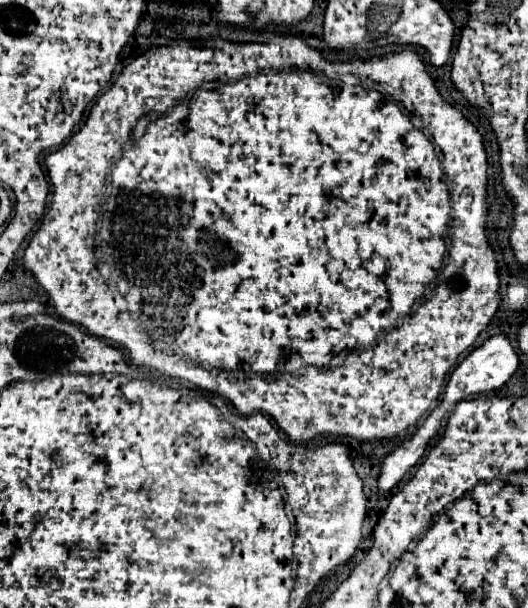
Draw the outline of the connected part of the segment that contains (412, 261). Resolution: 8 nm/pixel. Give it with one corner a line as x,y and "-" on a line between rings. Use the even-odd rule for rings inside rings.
273,34
273,42
271,42
271,44
233,44
233,42
223,42
223,40
207,40
207,46
205,46
205,44
199,44
199,42
191,42
191,44
189,44
189,40
173,40
173,42
171,42
171,44
169,44
169,46
161,46
161,48
153,48
153,50
149,50
149,52
147,52
147,54
143,54
143,56
139,56
139,58
135,58
135,60
133,60
133,62
131,62
131,64
129,64
129,66
127,66
127,68
123,68
123,72
121,72
121,74
119,74
119,78
117,78
117,82
115,82
115,84
113,84
113,86
111,86
111,90
107,90
107,92
105,92
105,94
103,94
103,96
105,96
105,98
99,98
99,100
97,100
97,104
95,104
95,106
93,106
93,108
91,108
91,116
89,116
89,118
87,118
87,122
85,122
85,124
83,124
83,128
81,128
81,130
79,130
79,132
75,132
75,134
73,134
73,136
71,136
71,138
69,138
69,142
67,142
67,144
65,144
65,146
63,146
63,148
59,148
59,150
57,150
57,152
53,152
53,154
49,154
49,156
47,156
47,160
45,160
45,164
47,164
47,170
49,170
49,180
51,180
51,184
53,184
53,202
51,202
51,208
49,208
49,212
47,212
47,214
45,214
45,218
43,218
43,222
41,222
41,226
39,226
39,230
38,230
38,231
37,231
37,232
35,232
35,236
33,236
33,238
31,238
31,242
29,242
29,246
27,246
27,250
25,250
25,256
23,256
23,262
25,262
25,268
27,268
27,270
31,270
31,272
33,272
33,276
35,276
35,278
37,278
37,282
39,282
39,284
41,284
41,286
43,286
43,288
45,288
45,292
47,292
47,294
49,294
49,296
51,296
51,300
53,300
53,304
55,304
55,310
57,310
57,314
61,314
61,316
63,316
63,318
65,318
65,320
69,320
69,322
73,322
73,324
77,324
77,326
83,326
83,328
85,328
85,330
87,330
87,332
89,332
89,334
93,334
93,336
97,336
97,338
103,338
103,340
109,340
109,342
113,342
113,344
117,344
117,346
123,346
123,348
127,348
127,352
129,352
129,354
131,354
131,362
133,362
133,364
135,364
135,366
145,366
145,368
149,368
149,370
159,370
159,372
163,372
163,374
167,374
167,376
173,376
173,378
183,378
183,380
189,380
189,382
193,382
193,384
197,384
197,366
201,366
201,364
207,364
207,366
213,366
213,368
225,368
225,370
231,370
231,372
235,372
235,370
243,370
243,372
245,372
245,374
239,374
239,372
237,372
237,394
221,394
221,396
225,396
225,398
229,398
229,400
231,400
231,402
233,402
233,406
235,406
235,408
237,408
237,412
239,412
239,414
243,414
243,416
249,416
249,414
253,414
253,412
263,412
263,414
269,414
269,416
273,416
273,420
277,420
277,426
279,426
279,428
281,428
281,430
283,430
283,432
285,432
285,434
287,434
287,436
289,436
289,438
291,438
291,440
293,440
293,442
309,442
309,440
313,440
313,438
317,438
317,436
331,436
331,438
337,438
337,436
353,436
353,438
357,438
357,440
391,440
391,438
395,438
395,436
397,436
397,434
403,434
403,432
407,432
407,430
409,430
409,428
413,428
413,426
415,426
415,424
417,424
417,422
419,422
419,420
421,420
421,418
423,418
423,416
425,416
425,414
427,414
427,412
429,412
429,410
431,410
431,406
433,406
433,404
435,404
435,402
437,402
437,398
439,398
439,394
441,394
441,392
443,392
443,386
445,386
445,376
447,376
447,372
449,372
449,370
451,370
451,368
453,368
453,366
455,366
455,364
457,364
457,360
459,360
459,358
461,358
461,354
463,354
463,352
467,352
467,350
469,350
469,348
471,348
471,346
473,346
473,342
475,342
475,338
477,338
477,336
479,336
479,334
481,334
481,332
483,332
483,330
485,330
485,328
487,328
487,324
489,324
489,320
491,320
491,318
493,318
493,314
495,314
495,312
497,312
497,308
499,308
499,302
501,302
501,298
499,298
499,292
497,292
497,290
499,290
499,274
497,274
497,262
495,262
495,254
493,254
493,250
491,250
491,246
489,246
489,244
487,244
487,236
485,236
485,220
487,220
487,200
485,200
485,198
487,198
487,192
485,192
485,188
487,188
487,156
485,156
485,148
483,148
483,140
481,140
481,134
479,134
479,132
477,132
477,128
475,128
475,126
473,126
473,124
471,124
471,122
469,122
469,120
465,120
465,118
463,118
463,116
461,116
461,112
459,112
459,110
457,110
457,108
453,108
453,106
449,106
449,104
445,104
445,102
443,102
443,100
441,100
441,96
439,96
439,92
437,92
437,88
435,88
435,82
433,82
433,80
431,80
431,78
429,78
429,74
427,74
427,66
425,66
425,64
423,64
423,62
421,62
421,58
419,58
419,56
417,56
417,54
415,54
415,52
413,52
413,50
403,50
403,52
397,52
397,54
393,54
393,56
387,56
387,58
381,58
381,60
371,60
371,62
363,62
363,59
361,59
361,58
359,58
359,57
350,57
350,58
349,58
349,59
348,59
348,60
346,60
346,61
344,61
344,62
335,62
335,64
331,64
331,62
327,62
327,60
325,60
325,58
323,58
323,56
321,56
321,54
319,54
319,52
317,52
317,50
313,50
313,48
309,48
309,46
307,46
307,44
305,44
305,40
301,40
301,38
297,38
297,36
279,36
279,34
-
241,60
257,60
257,72
263,72
263,70
283,70
283,72
277,72
277,74
253,74
253,76
247,76
247,78
243,78
243,80
237,80
237,82
235,82
235,86
233,86
233,84
231,84
231,82
229,82
229,84
223,84
223,86
221,86
221,88
217,88
217,90
197,90
197,88
199,88
199,86
201,86
201,88
203,88
203,84
209,84
209,82
217,82
217,78
221,78
221,74
233,74
233,64
241,64
-
289,68
299,68
299,70
297,70
297,72
293,72
293,74
285,74
285,72
287,72
287,70
289,70
-
343,74
353,74
353,76
357,76
357,78
358,78
358,79
359,79
359,81
360,81
360,83
361,83
361,84
363,84
363,86
364,86
364,87
366,87
366,88
363,88
363,86
361,86
361,84
353,84
353,86
347,86
347,84
345,84
345,82
341,82
341,80
340,80
340,76
343,76
-
149,112
157,112
157,114
162,114
162,113
164,113
164,112
167,112
167,114
163,114
163,118
161,118
161,120
157,120
157,122
153,122
153,124
149,124
149,128
147,128
147,132
145,132
145,136
143,136
143,138
139,138
139,140
133,140
133,144
131,144
131,148
129,148
129,150
125,150
125,152
123,152
123,156
121,156
121,160
117,160
117,162
115,162
115,166
113,166
113,180
111,180
111,184
113,184
113,186
115,186
115,190
117,190
117,192
119,192
119,196
109,196
109,200
105,200
105,210
103,210
103,216
101,216
101,210
99,210
99,204
101,204
101,198
99,198
99,196
103,196
103,194
105,194
105,186
107,186
107,172
109,172
109,168
111,168
111,164
113,164
113,156
117,156
117,154
119,154
119,152
121,152
121,148
123,148
123,144
127,144
127,142
129,142
129,140
131,140
131,138
133,138
133,128
135,128
135,124
137,124
137,120
139,120
139,118
141,118
141,116
145,116
145,114
149,114
-
409,116
410,116
410,118
412,118
412,117
413,117
413,116
415,116
415,118
421,118
421,124
423,124
423,132
425,132
425,134
427,134
427,136
425,136
425,134
423,134
423,132
421,132
421,130
415,130
415,128
413,128
413,124
411,124
411,120
409,120
-
431,142
433,142
433,144
435,144
435,146
437,146
437,148
441,148
441,156
443,156
443,158
441,158
441,162
439,162
439,158
437,158
437,154
435,154
435,150
433,150
433,144
431,144
-
443,172
445,172
445,176
447,176
447,180
449,180
449,182
451,182
451,188
449,188
449,190
447,190
447,184
445,184
445,180
443,180
-
447,230
449,230
449,242
451,242
451,244
449,244
449,252
447,252
447,244
445,244
445,242
443,242
443,240
445,240
445,236
447,236
-
433,282
435,282
435,284
437,284
437,286
435,286
435,292
433,292
433,294
431,294
431,296
423,296
423,294
425,294
425,290
427,290
427,288
429,288
429,284
433,284
-
381,330
385,330
385,334
383,334
383,336
379,336
379,340
377,340
377,342
375,342
375,338
377,338
377,334
379,334
379,332
381,332
-
343,336
349,336
349,338
351,338
351,344
353,344
353,346
355,346
355,348
357,348
357,346
369,346
369,344
371,344
371,342
375,342
375,344
373,344
373,346
369,346
369,348
357,348
357,350
355,350
355,348
353,348
353,354
347,354
347,356
345,356
345,358
343,358
343,360
341,360
341,362
339,362
339,364
331,364
331,366
327,366
327,364
329,364
329,362
331,362
331,356
333,356
333,346
339,346
339,338
343,338

